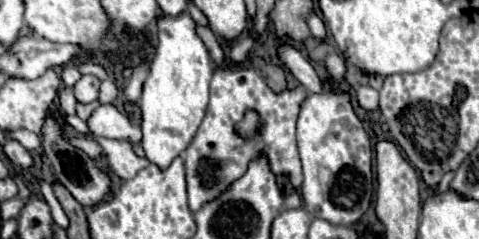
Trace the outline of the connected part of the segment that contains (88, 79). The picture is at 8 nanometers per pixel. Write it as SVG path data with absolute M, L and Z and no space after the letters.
M84 75L82 81L78 81L78 85L74 85L74 97L78 103L92 103L98 99L98 89L100 89L100 81L92 75Z

